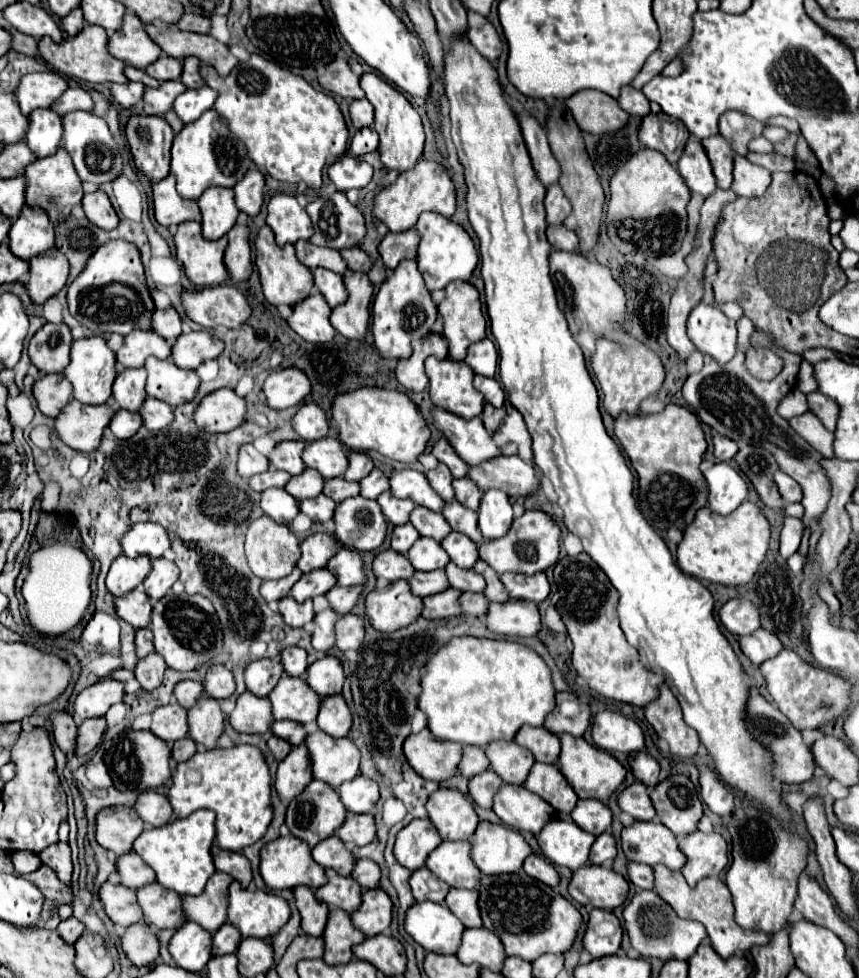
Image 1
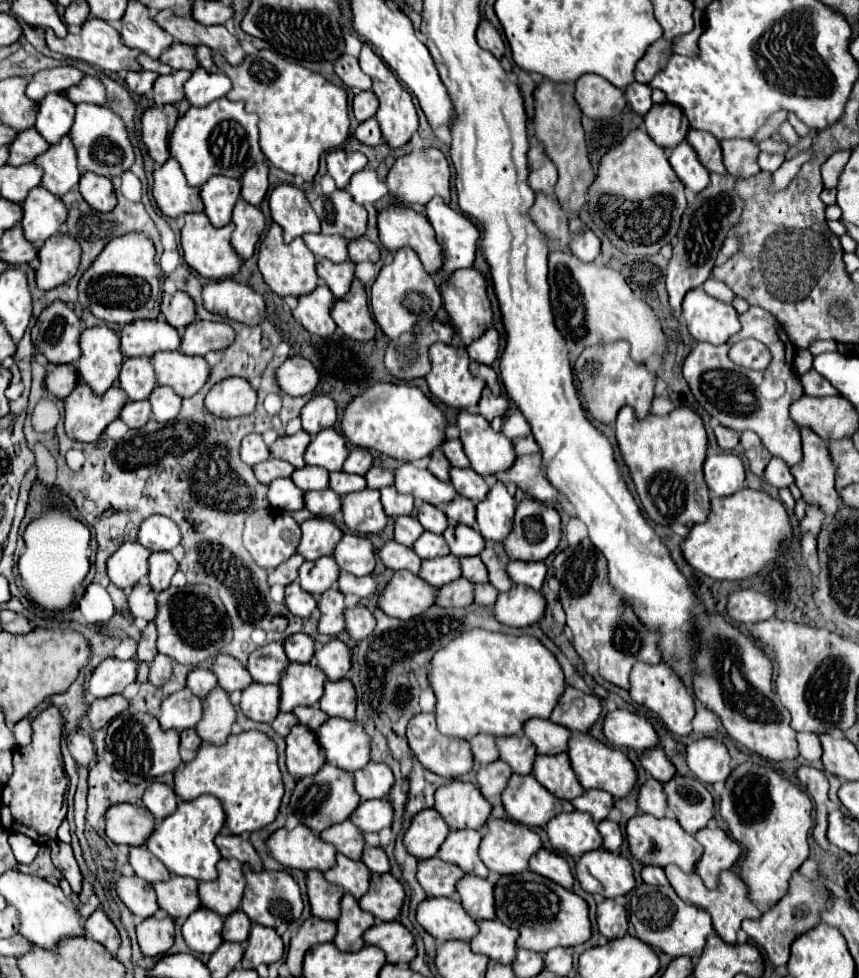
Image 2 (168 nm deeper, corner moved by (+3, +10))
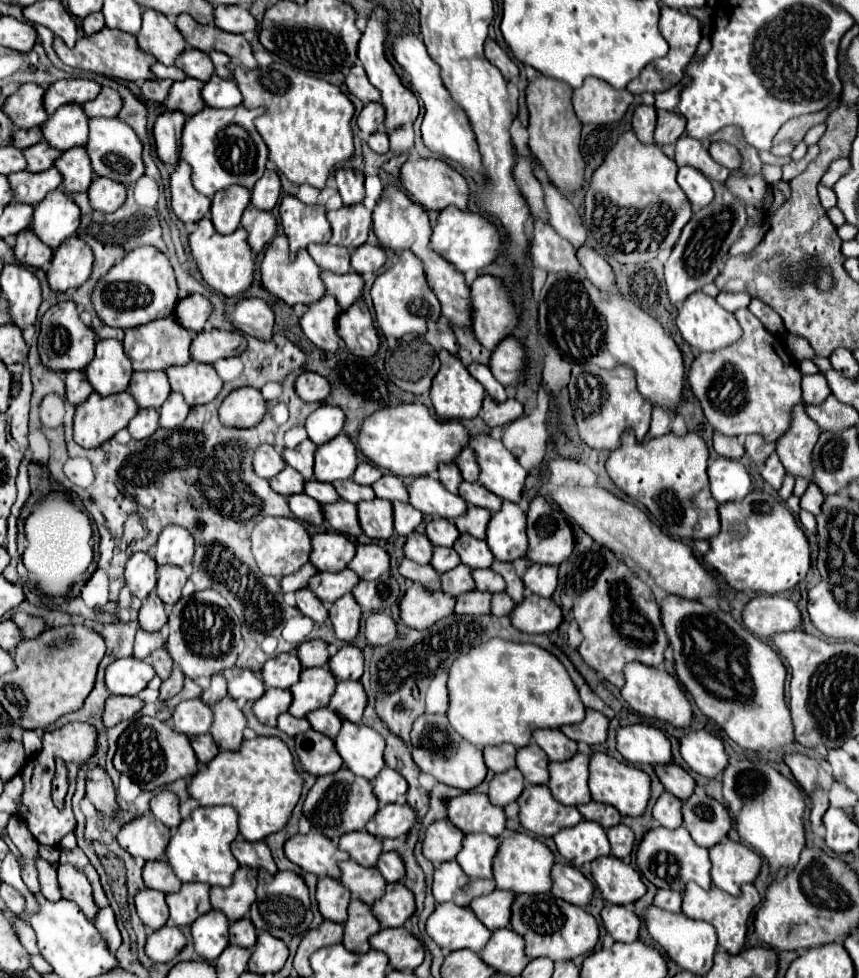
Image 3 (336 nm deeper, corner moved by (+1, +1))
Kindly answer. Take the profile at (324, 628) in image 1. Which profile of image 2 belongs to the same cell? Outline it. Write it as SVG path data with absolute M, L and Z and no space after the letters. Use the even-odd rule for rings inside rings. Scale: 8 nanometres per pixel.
M330 587L326 593L322 593L322 599L318 601L318 609L322 613L318 631L330 637L336 637L340 631L344 631L344 595L338 591L338 587Z

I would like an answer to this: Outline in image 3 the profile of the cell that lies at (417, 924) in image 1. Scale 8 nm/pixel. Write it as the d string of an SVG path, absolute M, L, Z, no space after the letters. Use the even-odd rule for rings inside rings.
M438 904L426 920L426 932L444 952L462 948L480 952L490 938L490 930L472 914L472 910L456 904Z

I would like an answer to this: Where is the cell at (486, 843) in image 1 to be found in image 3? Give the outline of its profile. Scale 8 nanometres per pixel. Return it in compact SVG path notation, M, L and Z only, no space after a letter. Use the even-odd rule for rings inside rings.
M514 832L512 836L504 838L498 846L498 852L494 856L494 880L496 888L510 890L514 894L540 894L544 890L550 890L550 868L554 864L554 856L546 844L540 840L528 836L526 832Z

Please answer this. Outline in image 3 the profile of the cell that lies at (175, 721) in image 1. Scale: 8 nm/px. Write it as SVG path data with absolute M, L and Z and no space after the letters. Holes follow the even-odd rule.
M200 698L184 700L176 706L172 714L172 728L186 736L198 736L210 730L212 710L200 702Z

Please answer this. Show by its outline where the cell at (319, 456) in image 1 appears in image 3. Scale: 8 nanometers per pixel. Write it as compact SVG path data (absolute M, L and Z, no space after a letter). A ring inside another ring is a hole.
M338 434L330 442L316 448L314 478L320 482L346 480L354 474L356 466L356 446L344 434Z

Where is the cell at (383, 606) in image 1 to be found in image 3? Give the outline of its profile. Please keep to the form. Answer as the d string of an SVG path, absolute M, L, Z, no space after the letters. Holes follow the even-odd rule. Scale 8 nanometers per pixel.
M412 584L400 600L400 618L414 630L424 630L452 614L454 598L442 590L426 590L420 584Z

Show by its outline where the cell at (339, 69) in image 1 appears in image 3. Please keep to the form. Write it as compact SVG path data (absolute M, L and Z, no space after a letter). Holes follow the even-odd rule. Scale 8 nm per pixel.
M354 64L354 66L350 68L350 74L346 76L346 86L348 86L348 90L350 90L354 96L358 96L362 102L372 102L372 100L380 102L380 92L368 82L362 64Z

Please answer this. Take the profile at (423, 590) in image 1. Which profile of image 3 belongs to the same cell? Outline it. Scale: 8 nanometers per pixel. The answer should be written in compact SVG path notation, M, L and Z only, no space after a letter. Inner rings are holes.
M458 564L456 568L440 574L440 582L442 582L442 592L450 594L450 596L456 596L456 594L462 594L462 592L470 592L474 588L474 582L472 582L472 576L470 576L470 568L464 566L464 564Z

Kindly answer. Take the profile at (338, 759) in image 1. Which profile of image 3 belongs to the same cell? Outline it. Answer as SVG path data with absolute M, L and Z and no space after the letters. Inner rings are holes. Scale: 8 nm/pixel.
M344 720L334 744L344 766L366 780L376 778L376 774L384 768L384 738L364 724Z

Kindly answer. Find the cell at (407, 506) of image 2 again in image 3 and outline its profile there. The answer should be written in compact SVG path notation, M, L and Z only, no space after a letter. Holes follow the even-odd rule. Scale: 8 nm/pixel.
M394 500L392 506L394 506L394 530L396 530L400 536L412 534L412 532L416 530L416 526L422 522L420 510L412 508L412 506L406 504L406 502L398 502L398 500Z

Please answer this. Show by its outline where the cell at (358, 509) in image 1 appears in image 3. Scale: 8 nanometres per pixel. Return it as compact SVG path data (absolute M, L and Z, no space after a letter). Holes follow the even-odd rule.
M374 498L370 502L358 504L360 528L368 538L390 538L392 526L392 504L388 500Z

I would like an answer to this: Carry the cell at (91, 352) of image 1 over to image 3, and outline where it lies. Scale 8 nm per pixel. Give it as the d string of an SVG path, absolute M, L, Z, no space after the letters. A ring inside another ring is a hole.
M98 340L94 360L86 368L88 382L94 392L100 396L110 396L116 392L124 392L130 382L132 366L128 356L124 354L122 342L118 340Z

